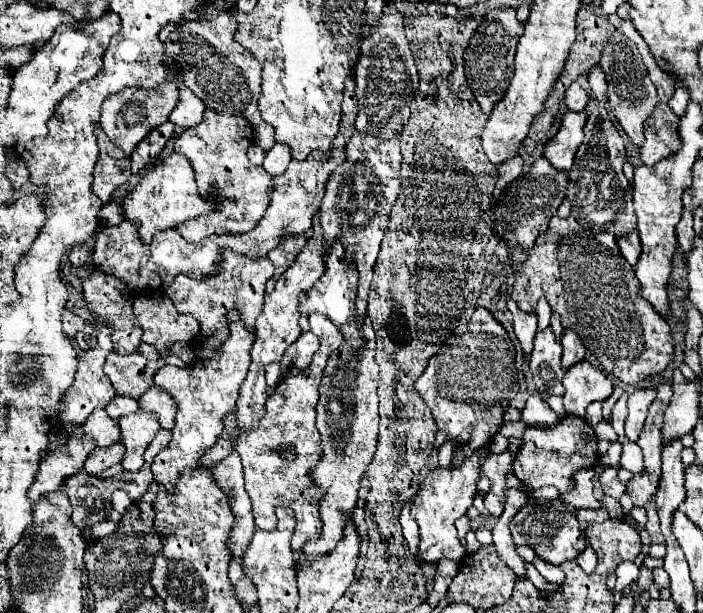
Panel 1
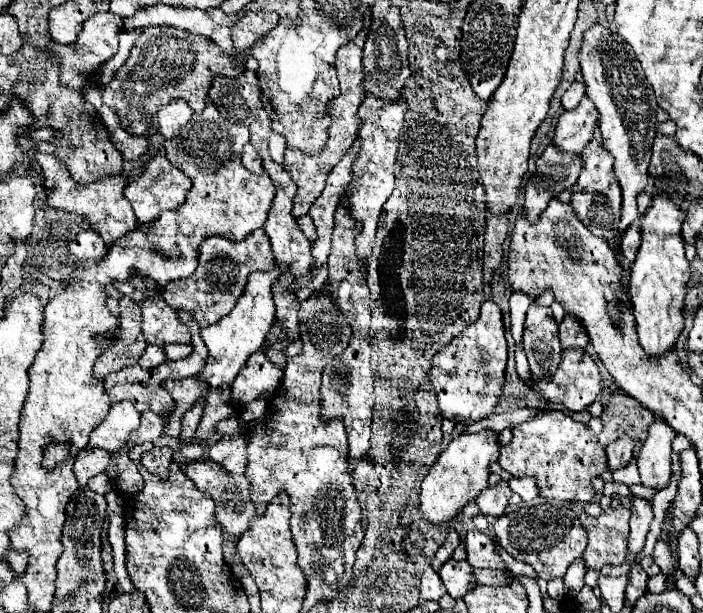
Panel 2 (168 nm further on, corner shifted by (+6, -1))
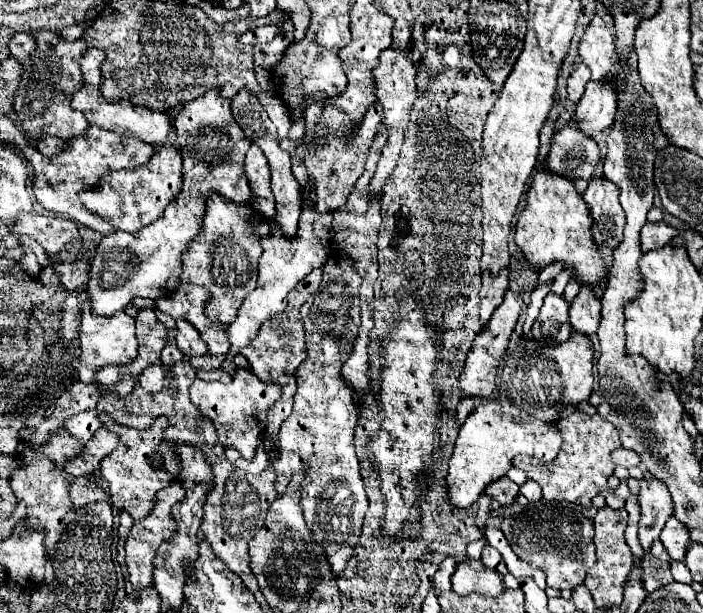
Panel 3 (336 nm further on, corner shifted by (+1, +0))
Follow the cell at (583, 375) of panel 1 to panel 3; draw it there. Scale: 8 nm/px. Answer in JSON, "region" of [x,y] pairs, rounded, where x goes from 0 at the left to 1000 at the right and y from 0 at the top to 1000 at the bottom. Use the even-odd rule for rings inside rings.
{"region":[[[815,542],[815,545],[809,548],[809,555],[804,555],[804,558],[798,558],[798,561],[789,561],[789,564],[772,564],[770,558],[758,555],[755,545],[750,545],[750,551],[747,551],[747,545],[741,545],[738,555],[733,558],[733,571],[730,571],[727,561],[724,561],[721,577],[718,577],[718,584],[716,584],[716,591],[713,591],[713,597],[710,597],[704,649],[696,653],[696,656],[684,656],[684,659],[664,679],[664,685],[659,688],[659,695],[653,698],[653,711],[650,711],[650,721],[647,721],[644,744],[642,744],[642,750],[639,750],[639,773],[636,773],[636,793],[639,793],[639,816],[642,816],[642,822],[644,822],[647,829],[667,829],[667,825],[687,806],[687,799],[690,799],[690,793],[693,793],[696,786],[701,786],[701,783],[707,783],[707,780],[713,780],[713,777],[721,773],[721,767],[727,763],[727,750],[730,750],[733,744],[738,744],[738,741],[750,741],[750,744],[767,747],[767,750],[772,750],[772,754],[787,754],[787,744],[792,744],[795,734],[798,734],[798,718],[781,718],[781,695],[789,695],[792,682],[798,682],[798,672],[801,672],[807,662],[821,662],[824,656],[838,653],[838,646],[841,646],[841,639],[844,639],[844,610],[841,610],[841,604],[844,604],[844,558],[841,558],[838,551],[832,551],[832,545]]]}

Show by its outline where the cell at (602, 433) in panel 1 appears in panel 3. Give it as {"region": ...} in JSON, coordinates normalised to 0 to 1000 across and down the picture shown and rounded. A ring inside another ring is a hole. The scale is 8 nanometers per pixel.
{"region":[[[878,731],[878,734],[869,741],[869,747],[872,747],[872,754],[875,754],[878,760],[889,760],[889,763],[900,763],[900,760],[909,757],[906,741],[903,741],[900,734],[889,734],[889,731]]]}

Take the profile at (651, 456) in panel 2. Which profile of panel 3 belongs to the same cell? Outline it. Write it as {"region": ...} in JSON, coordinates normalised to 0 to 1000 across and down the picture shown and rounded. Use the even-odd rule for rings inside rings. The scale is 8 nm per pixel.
{"region":[[[917,773],[917,780],[912,783],[909,835],[909,884],[915,897],[923,900],[926,887],[937,878],[946,852],[957,838],[957,819],[949,793],[926,773]]]}

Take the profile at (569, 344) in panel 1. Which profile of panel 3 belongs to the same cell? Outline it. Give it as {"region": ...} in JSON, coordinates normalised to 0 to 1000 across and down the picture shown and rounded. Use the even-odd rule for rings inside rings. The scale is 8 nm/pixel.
{"region":[[[829,467],[824,473],[824,480],[809,499],[809,519],[818,542],[835,545],[835,548],[849,542],[852,522],[855,522],[855,493],[844,470]]]}

